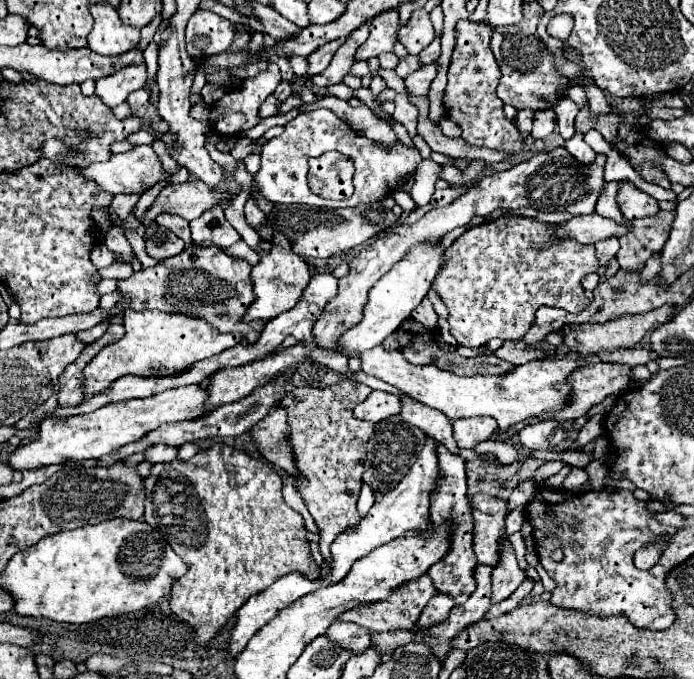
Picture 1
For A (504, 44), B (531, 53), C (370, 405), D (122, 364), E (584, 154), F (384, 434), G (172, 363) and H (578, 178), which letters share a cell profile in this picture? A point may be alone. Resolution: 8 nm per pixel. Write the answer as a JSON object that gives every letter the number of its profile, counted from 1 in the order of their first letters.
{"A":1,"B":1,"C":2,"D":3,"E":4,"F":5,"G":3,"H":6}

